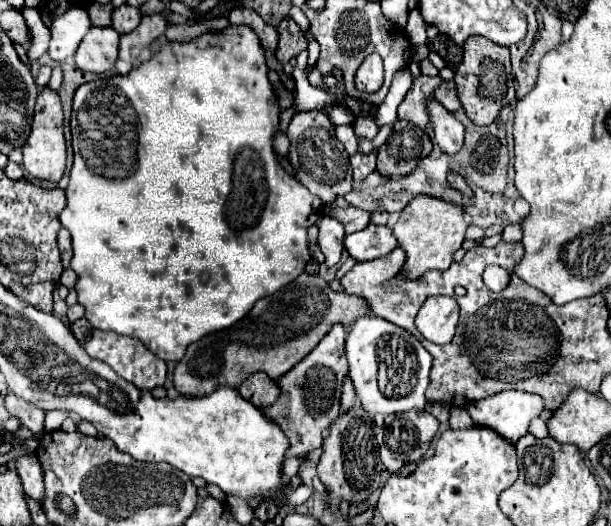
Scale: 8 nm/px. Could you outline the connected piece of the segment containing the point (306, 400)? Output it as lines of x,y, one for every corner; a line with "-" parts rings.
335,324
331,332
327,332
323,340
307,354
307,358
297,362
287,374
279,378
281,398
275,406
265,410
265,414
277,424
281,424
283,432
287,432
287,438
291,440
291,452
287,452
287,458
291,456
305,458
311,450
321,448
323,432
331,426
331,420
339,416
341,384
347,374
345,338
347,338
345,326

